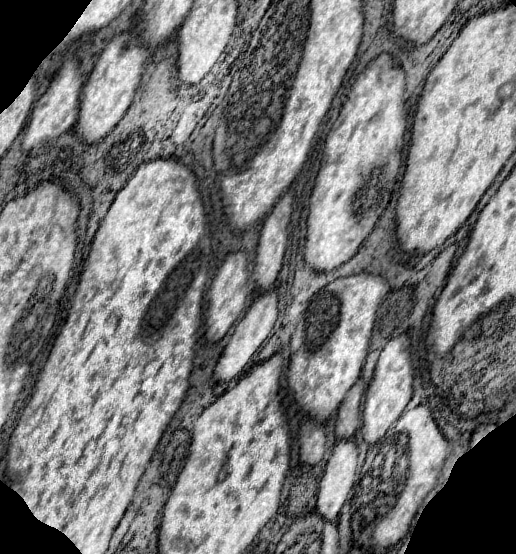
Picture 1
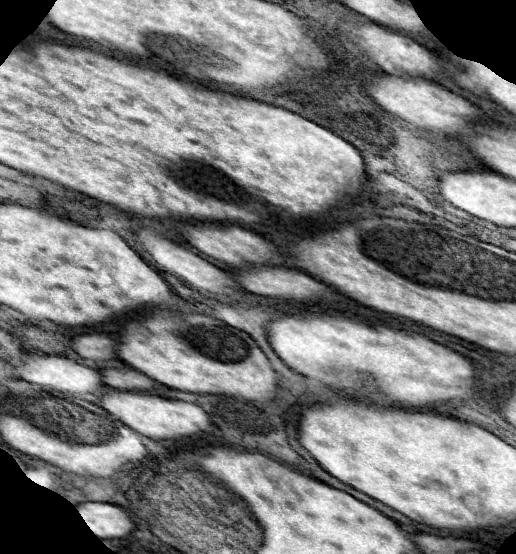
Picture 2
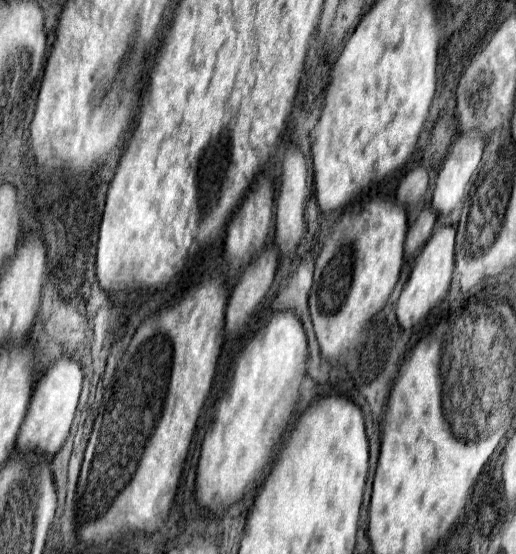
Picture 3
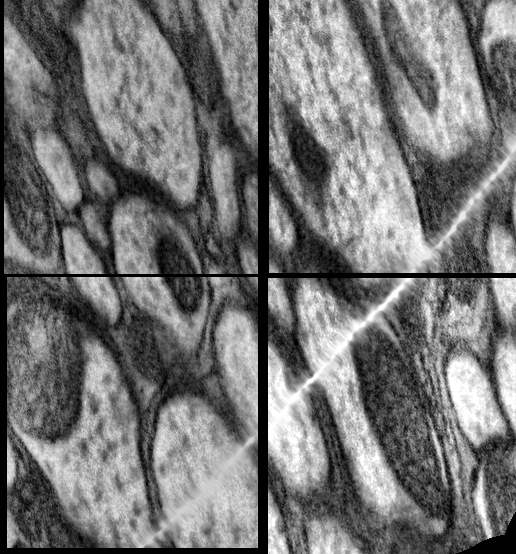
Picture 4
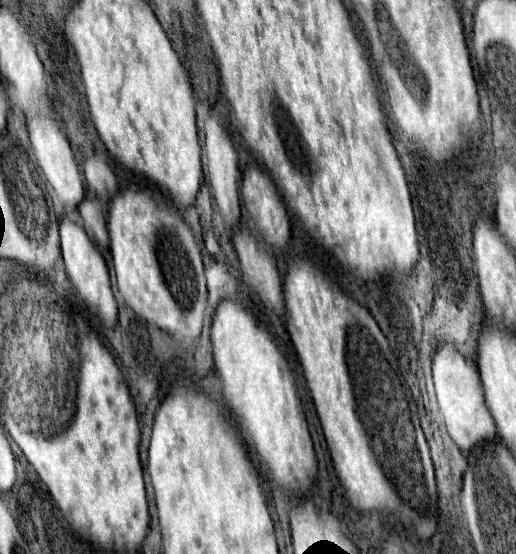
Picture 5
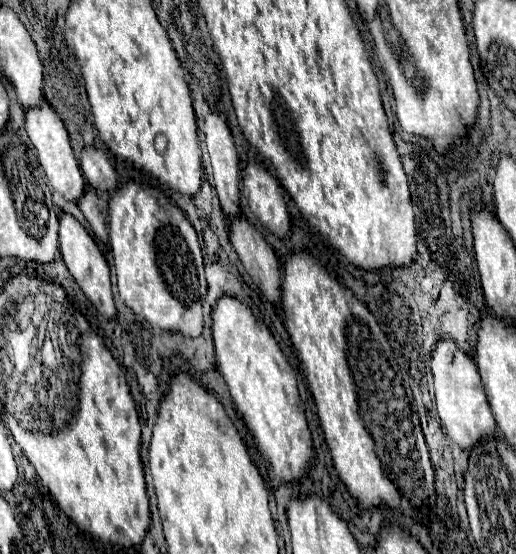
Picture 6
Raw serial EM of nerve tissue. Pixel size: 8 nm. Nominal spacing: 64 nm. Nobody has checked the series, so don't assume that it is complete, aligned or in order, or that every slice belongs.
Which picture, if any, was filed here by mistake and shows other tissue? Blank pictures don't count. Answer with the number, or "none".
none

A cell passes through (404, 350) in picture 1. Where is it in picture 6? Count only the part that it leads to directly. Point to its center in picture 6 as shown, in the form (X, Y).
(85, 261)

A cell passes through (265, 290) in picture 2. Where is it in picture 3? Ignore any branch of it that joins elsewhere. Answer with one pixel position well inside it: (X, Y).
(250, 289)

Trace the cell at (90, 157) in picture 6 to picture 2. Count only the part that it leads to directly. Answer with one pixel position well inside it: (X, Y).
(98, 346)

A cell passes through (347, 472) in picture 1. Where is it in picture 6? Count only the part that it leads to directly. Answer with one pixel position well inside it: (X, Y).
(46, 131)

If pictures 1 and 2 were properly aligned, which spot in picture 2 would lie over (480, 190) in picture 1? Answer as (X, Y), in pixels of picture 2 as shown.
(367, 489)

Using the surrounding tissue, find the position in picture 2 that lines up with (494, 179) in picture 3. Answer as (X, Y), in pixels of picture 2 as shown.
(35, 404)

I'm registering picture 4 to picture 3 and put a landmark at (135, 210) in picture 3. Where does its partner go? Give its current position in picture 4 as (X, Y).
(388, 209)

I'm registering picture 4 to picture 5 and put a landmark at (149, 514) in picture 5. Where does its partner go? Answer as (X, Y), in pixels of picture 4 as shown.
(153, 512)

